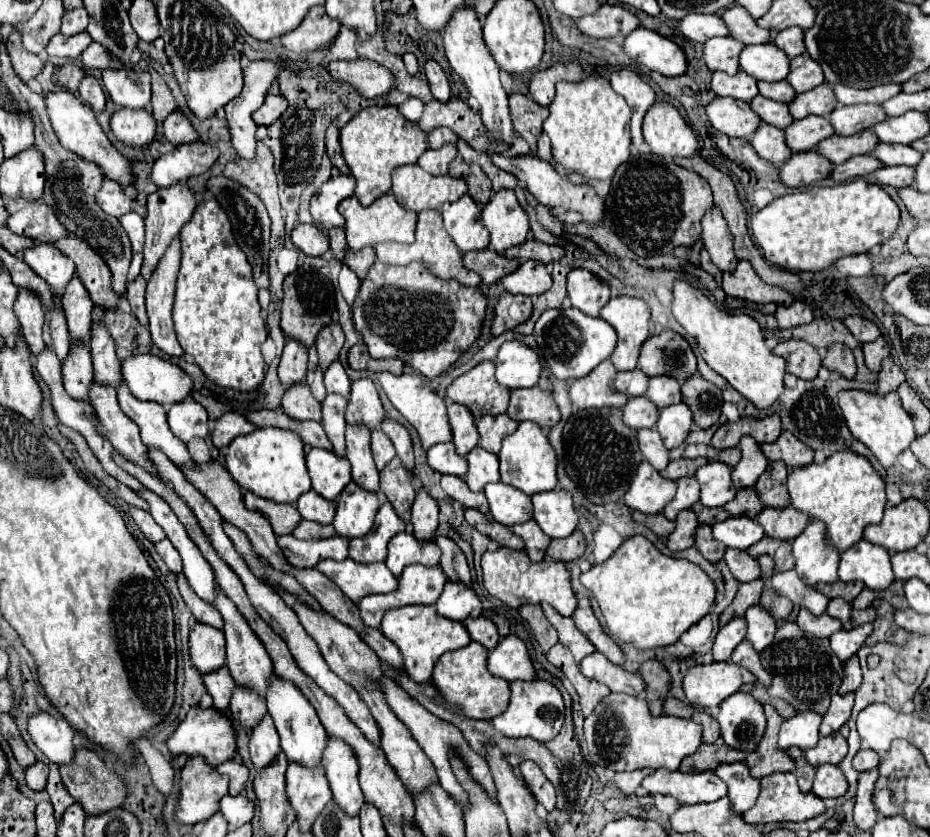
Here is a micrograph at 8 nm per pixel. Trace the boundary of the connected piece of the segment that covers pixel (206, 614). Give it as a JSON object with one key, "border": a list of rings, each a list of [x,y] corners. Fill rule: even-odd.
{"border":[[[178,573],[176,577],[178,577],[180,595],[182,595],[184,603],[192,609],[194,617],[196,617],[198,621],[202,621],[202,623],[208,623],[208,625],[212,625],[212,627],[216,627],[216,629],[222,629],[224,623],[222,623],[220,613],[218,613],[212,605],[206,605],[206,601],[202,601],[202,599],[190,589],[190,585],[186,585],[186,577],[182,577],[182,573]]]}

